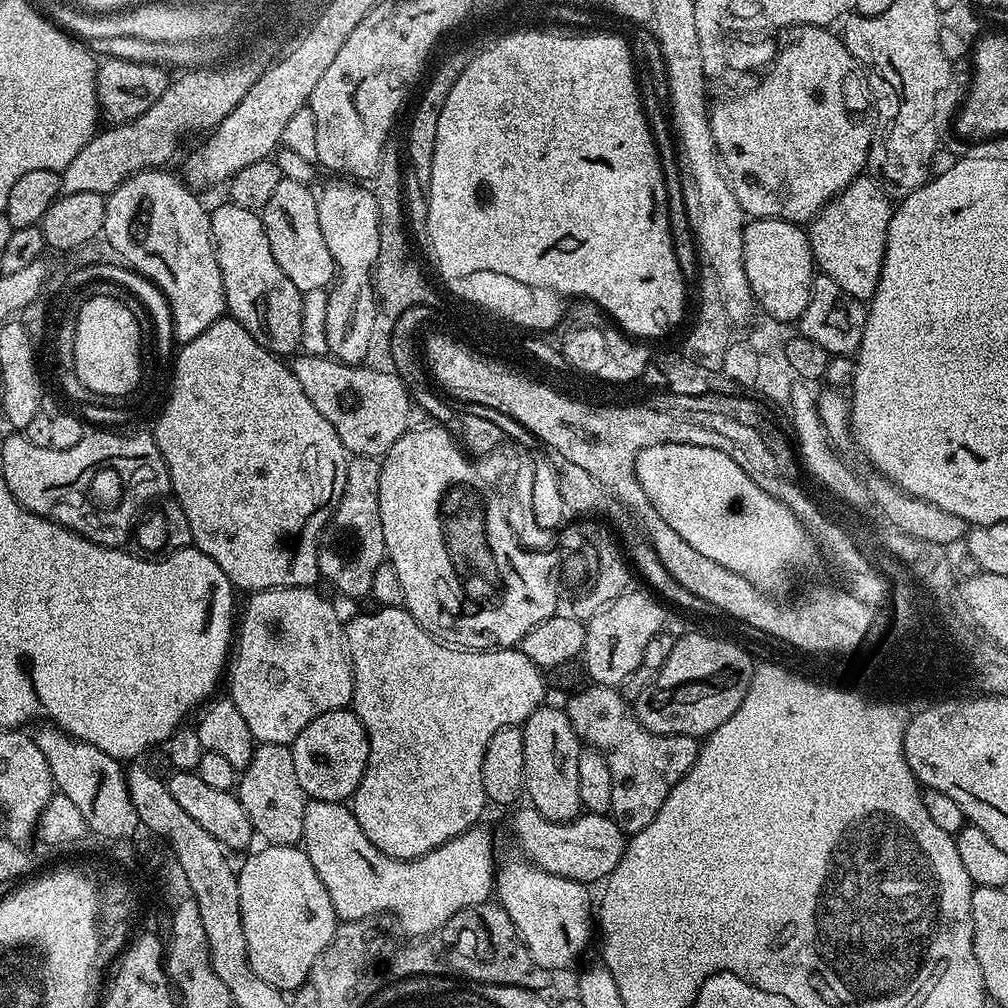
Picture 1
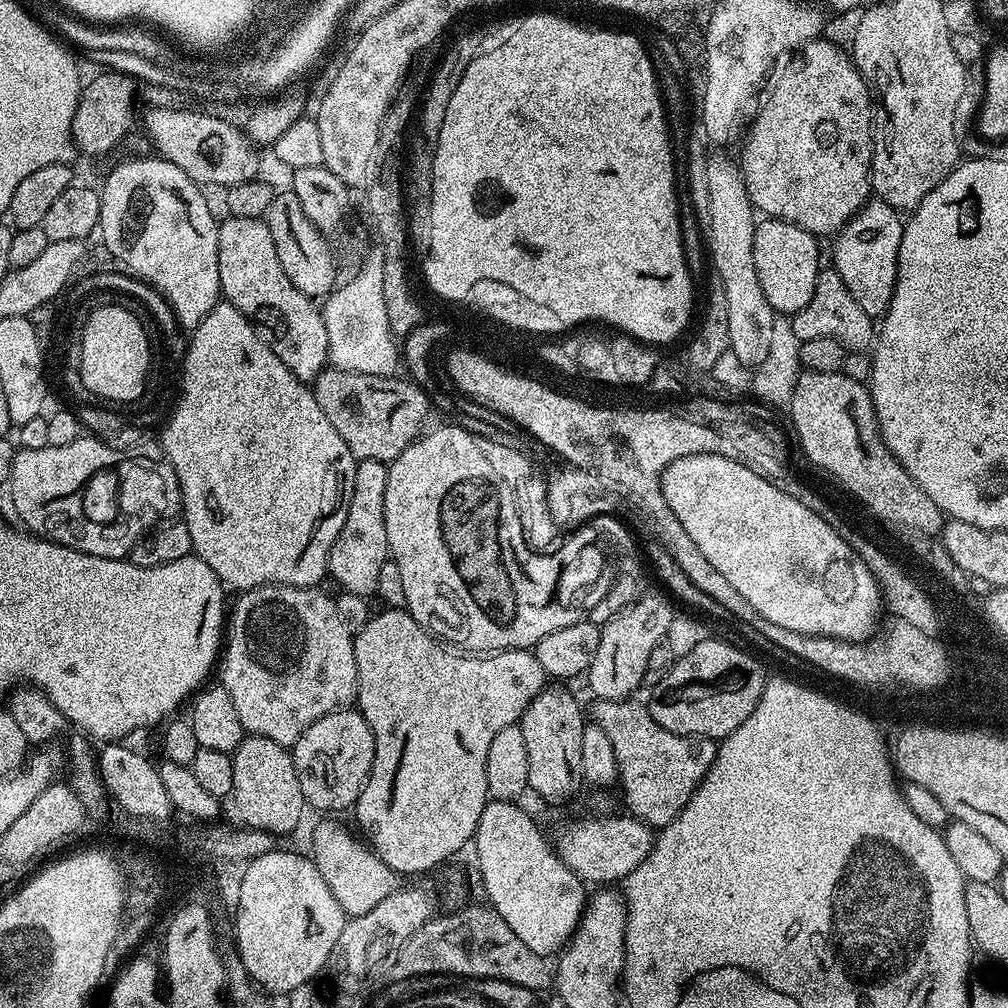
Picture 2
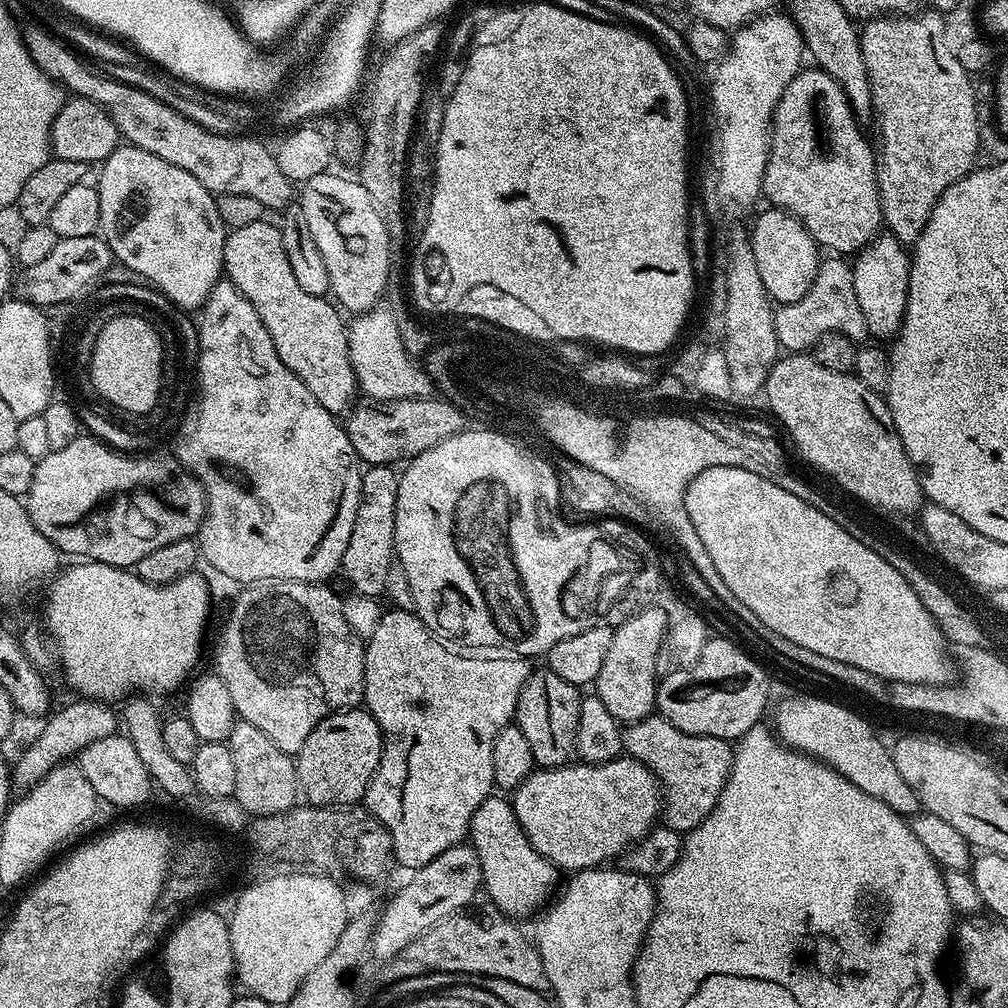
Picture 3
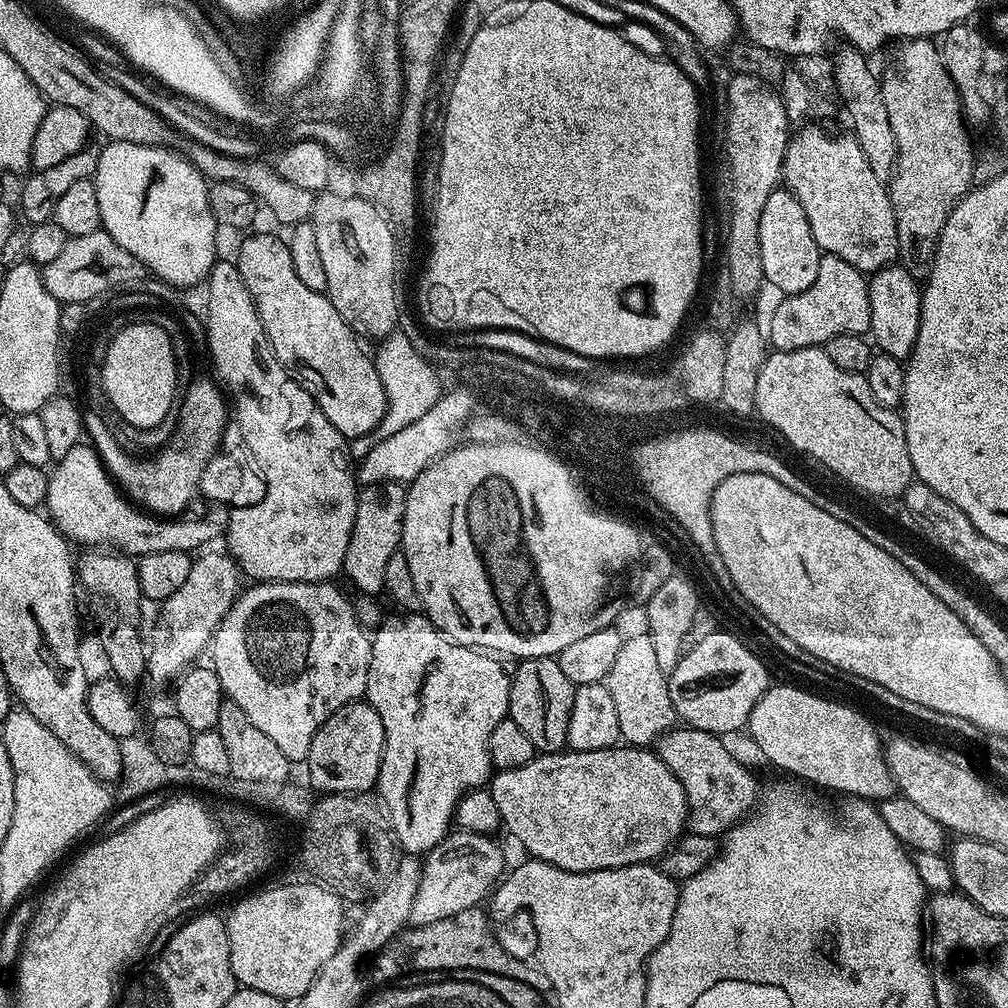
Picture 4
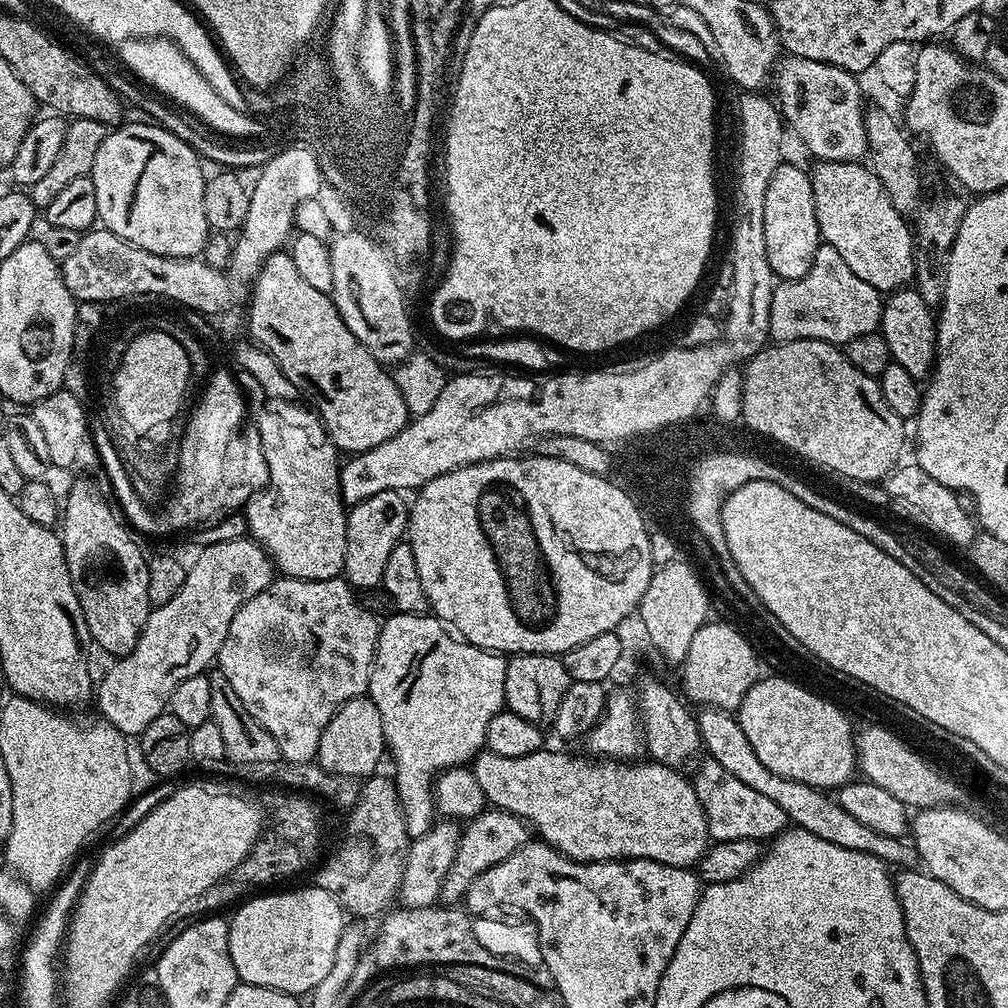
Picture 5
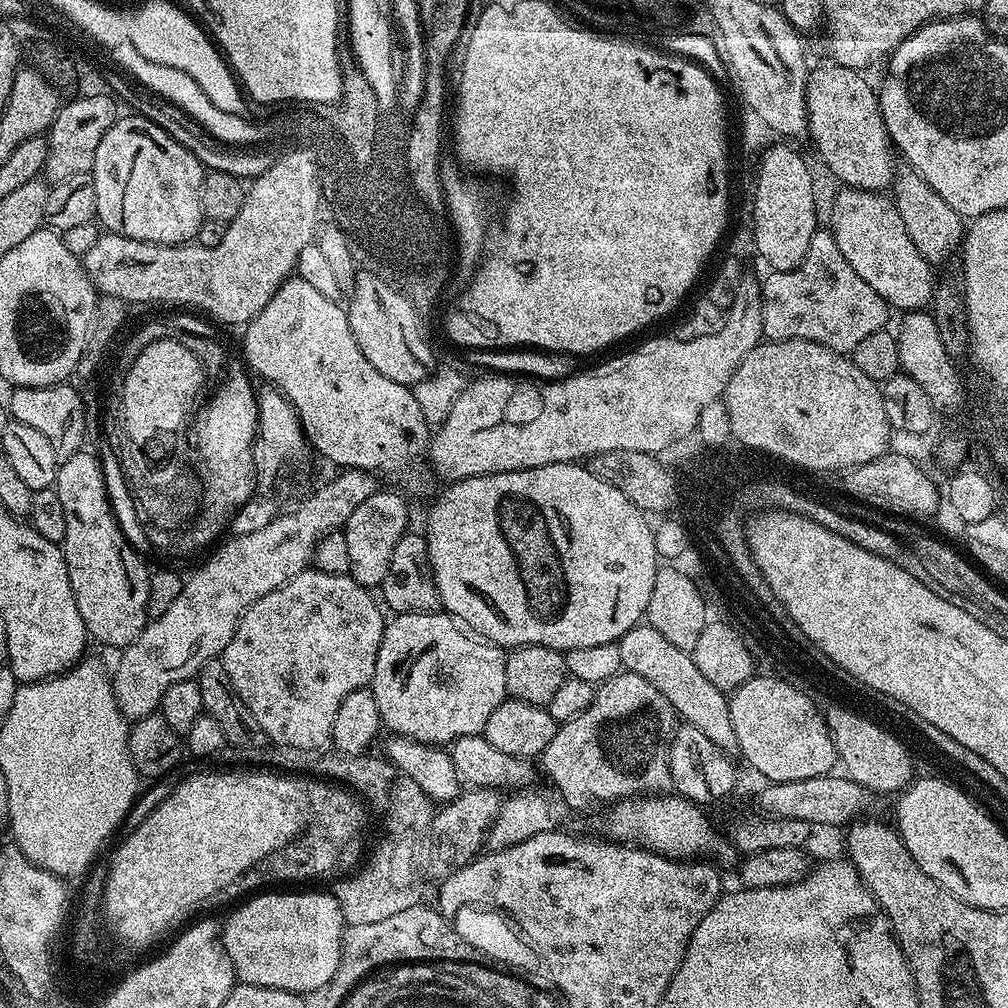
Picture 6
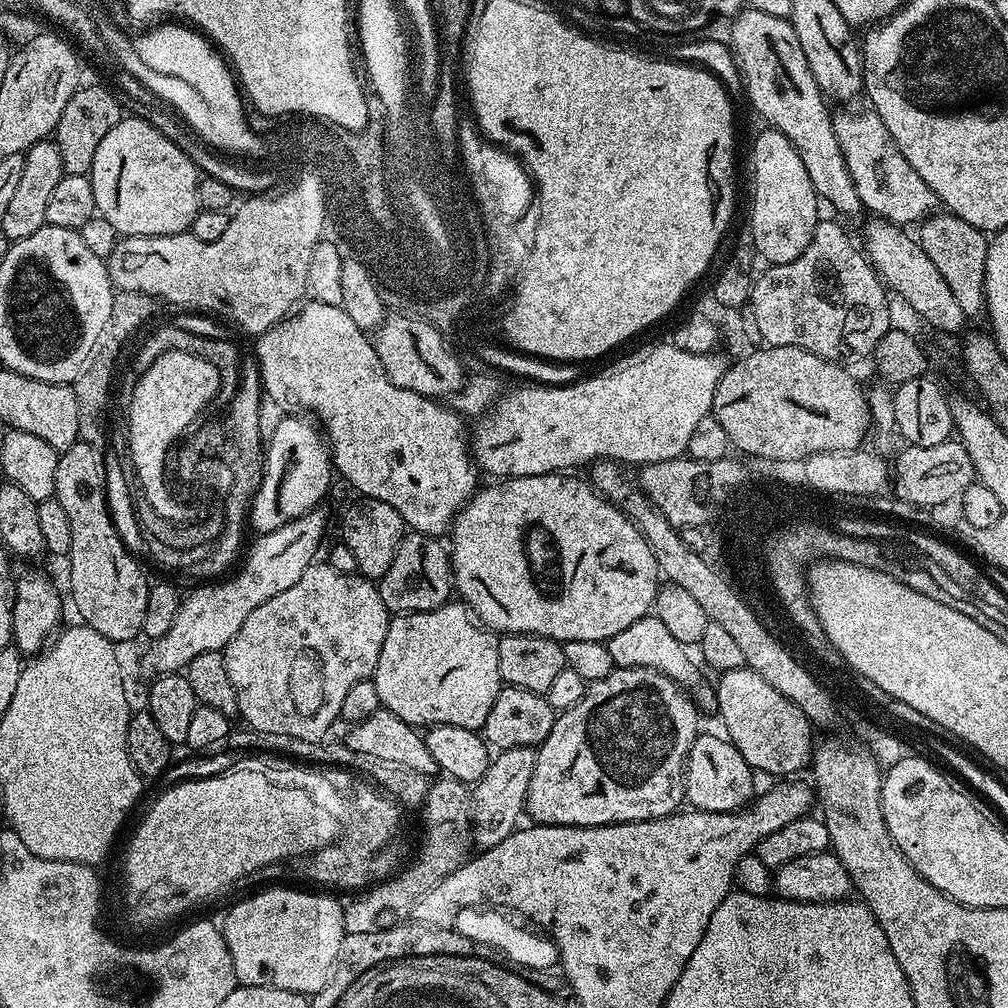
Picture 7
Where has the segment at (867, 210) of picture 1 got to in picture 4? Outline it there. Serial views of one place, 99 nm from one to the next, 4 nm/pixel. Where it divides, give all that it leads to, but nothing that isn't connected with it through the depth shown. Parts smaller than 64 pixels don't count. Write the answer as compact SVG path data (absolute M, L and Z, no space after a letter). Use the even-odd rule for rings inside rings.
M893 262L886 268L871 273L868 280L870 296L870 340L879 351L890 354L902 362L914 350L920 325L921 285L899 263Z

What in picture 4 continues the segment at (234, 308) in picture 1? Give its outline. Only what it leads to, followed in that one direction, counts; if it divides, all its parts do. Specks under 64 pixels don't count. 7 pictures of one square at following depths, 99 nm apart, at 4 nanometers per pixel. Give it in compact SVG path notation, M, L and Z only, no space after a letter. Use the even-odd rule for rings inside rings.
M268 232L248 236L241 242L240 253L234 256L234 263L242 274L242 282L246 282L246 290L250 290L250 298L254 298L258 318L266 330L274 354L283 362L285 368L303 381L316 399L322 414L326 414L326 418L330 418L332 425L346 438L375 433L388 413L386 390L382 390L375 359L369 353L368 356L364 353L364 348L360 345L363 343L342 318L342 314L334 310L327 295L310 290L310 286L305 286L298 279L298 273L294 270L294 258L290 258L287 239L279 240Z

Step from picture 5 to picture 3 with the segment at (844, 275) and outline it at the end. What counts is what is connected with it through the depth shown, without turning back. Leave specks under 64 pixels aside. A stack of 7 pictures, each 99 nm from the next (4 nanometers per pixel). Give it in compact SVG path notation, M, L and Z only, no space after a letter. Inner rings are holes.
M844 258L821 259L810 290L798 302L781 304L775 309L774 334L781 349L788 354L804 354L816 345L822 334L846 334L857 342L868 336L868 323L862 318L858 298L854 295L852 265ZM832 259L832 260L828 260ZM845 260L845 261L844 261Z

